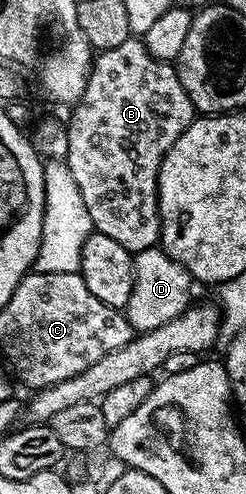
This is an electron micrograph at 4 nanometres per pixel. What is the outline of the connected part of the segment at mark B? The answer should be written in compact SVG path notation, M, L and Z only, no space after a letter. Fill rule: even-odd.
M141 39L100 50L87 87L71 112L64 162L83 195L94 230L111 235L134 255L154 248L161 240L157 176L166 151L195 119L176 68L153 57Z

